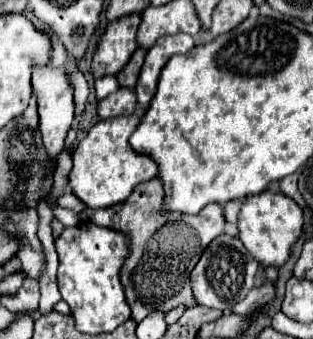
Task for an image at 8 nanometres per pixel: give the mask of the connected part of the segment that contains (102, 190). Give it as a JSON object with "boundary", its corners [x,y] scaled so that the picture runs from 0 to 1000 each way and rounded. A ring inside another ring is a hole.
{"boundary":[[[435,336],[319,354],[230,442],[230,501],[217,513],[217,537],[230,572],[243,572],[281,614],[313,619],[383,602],[422,572],[441,543],[473,537],[498,519],[498,484],[473,460],[435,454],[409,425],[409,407],[435,383],[441,360],[447,342]]]}

